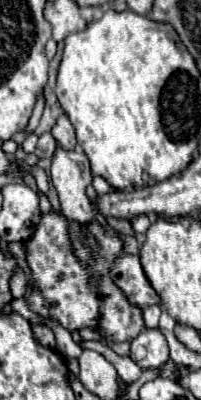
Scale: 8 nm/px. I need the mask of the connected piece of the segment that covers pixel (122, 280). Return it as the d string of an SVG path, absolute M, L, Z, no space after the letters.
M130 254L120 256L112 268L112 280L132 304L138 306L160 304L158 292L146 280L146 274L140 264L140 256L130 256Z

